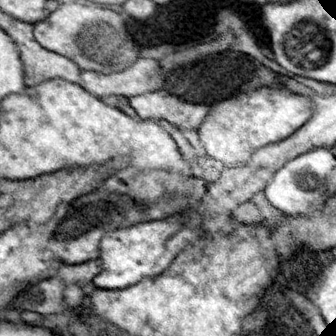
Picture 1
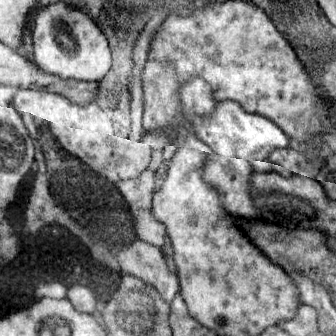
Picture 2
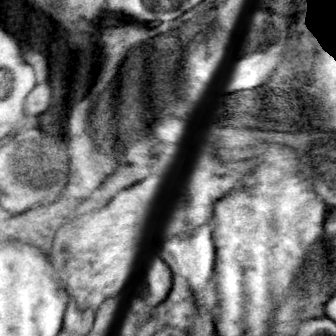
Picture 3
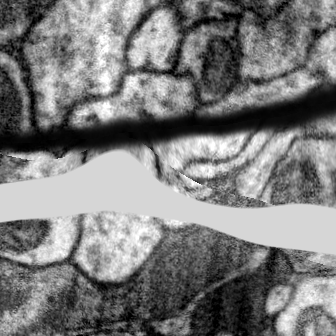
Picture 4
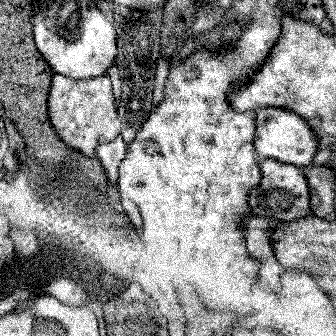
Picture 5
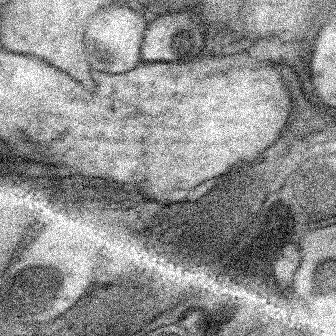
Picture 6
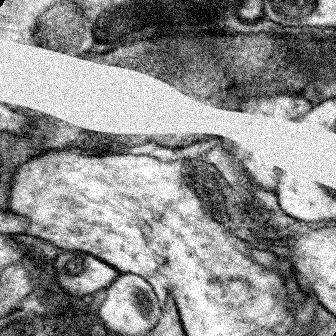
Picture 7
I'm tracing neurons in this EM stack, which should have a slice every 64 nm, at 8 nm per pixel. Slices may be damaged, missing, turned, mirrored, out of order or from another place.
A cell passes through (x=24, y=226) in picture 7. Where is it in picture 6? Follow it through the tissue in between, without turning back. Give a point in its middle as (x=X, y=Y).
(x=272, y=49)

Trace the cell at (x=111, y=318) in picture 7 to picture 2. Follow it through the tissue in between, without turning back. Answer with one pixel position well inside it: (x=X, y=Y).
(x=235, y=136)

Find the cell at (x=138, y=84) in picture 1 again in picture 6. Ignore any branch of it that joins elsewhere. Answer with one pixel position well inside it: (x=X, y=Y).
(x=316, y=143)

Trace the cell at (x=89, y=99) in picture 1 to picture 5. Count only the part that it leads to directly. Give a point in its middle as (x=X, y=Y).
(x=189, y=171)

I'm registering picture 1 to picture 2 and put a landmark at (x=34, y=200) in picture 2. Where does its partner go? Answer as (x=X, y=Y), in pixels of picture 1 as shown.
(x=247, y=35)

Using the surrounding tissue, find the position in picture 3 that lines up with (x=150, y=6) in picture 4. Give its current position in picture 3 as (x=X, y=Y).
(x=214, y=294)

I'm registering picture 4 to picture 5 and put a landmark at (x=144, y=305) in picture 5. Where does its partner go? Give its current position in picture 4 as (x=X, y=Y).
(x=282, y=179)

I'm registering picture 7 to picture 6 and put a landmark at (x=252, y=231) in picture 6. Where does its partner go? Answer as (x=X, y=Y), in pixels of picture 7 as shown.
(x=138, y=34)

